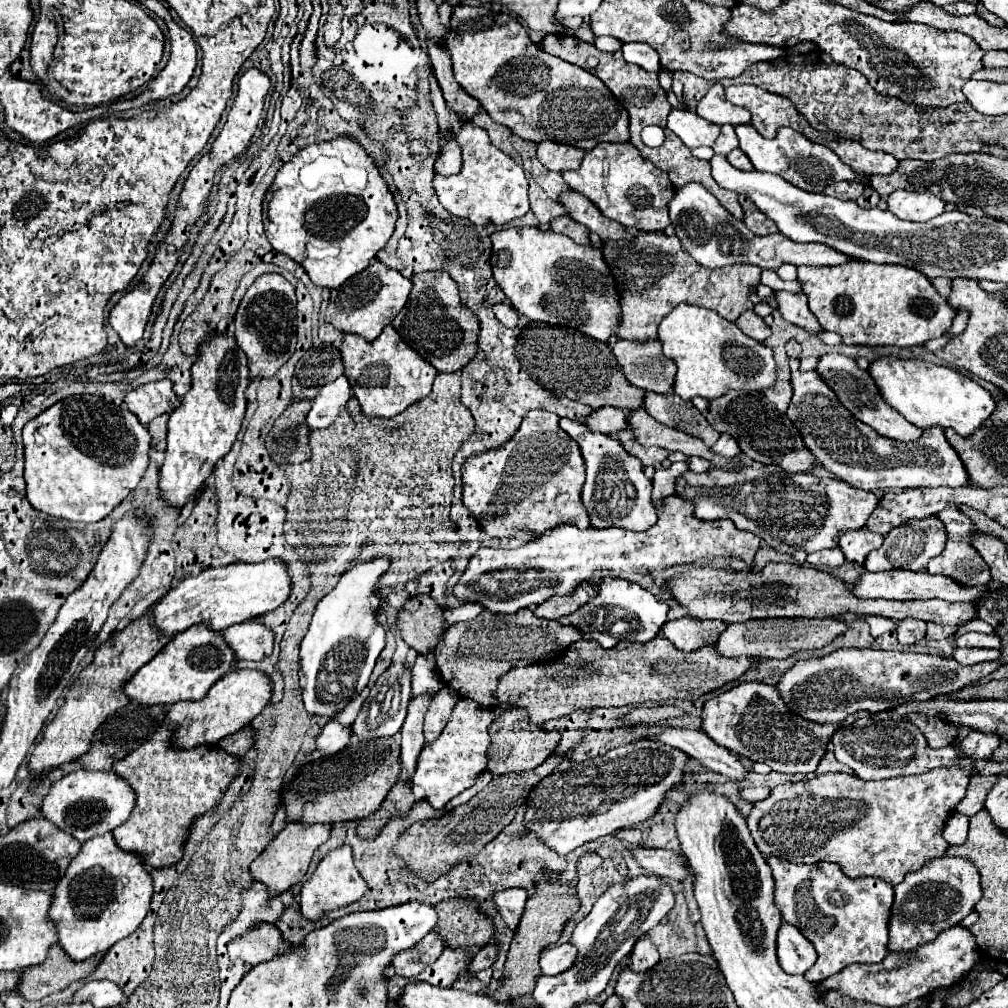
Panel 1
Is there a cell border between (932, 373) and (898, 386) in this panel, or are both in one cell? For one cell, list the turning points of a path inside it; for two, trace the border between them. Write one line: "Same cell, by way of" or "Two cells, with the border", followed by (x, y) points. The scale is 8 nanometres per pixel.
Same cell, by way of (915, 375)

